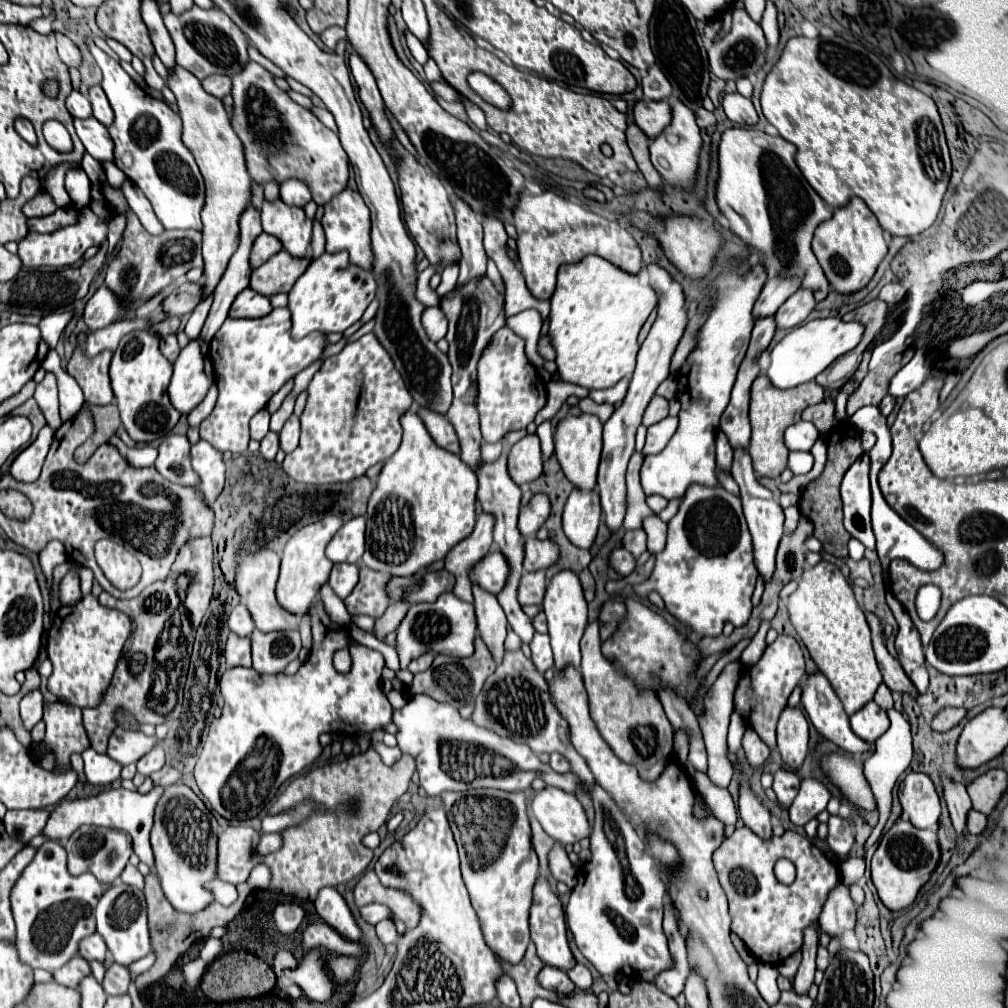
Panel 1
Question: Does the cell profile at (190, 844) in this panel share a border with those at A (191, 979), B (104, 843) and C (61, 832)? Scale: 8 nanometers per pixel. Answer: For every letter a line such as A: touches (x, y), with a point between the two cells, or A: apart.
A: apart
B: apart
C: touches (151, 829)

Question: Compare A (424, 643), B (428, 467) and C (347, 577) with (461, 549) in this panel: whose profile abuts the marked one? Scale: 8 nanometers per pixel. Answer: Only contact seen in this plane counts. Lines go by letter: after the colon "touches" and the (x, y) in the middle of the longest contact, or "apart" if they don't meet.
A: touches (460, 598)
B: touches (463, 539)
C: apart

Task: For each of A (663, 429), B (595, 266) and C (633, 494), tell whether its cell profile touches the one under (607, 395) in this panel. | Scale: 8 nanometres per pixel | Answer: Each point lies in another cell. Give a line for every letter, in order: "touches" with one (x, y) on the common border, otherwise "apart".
A: apart
B: touches (609, 387)
C: apart

